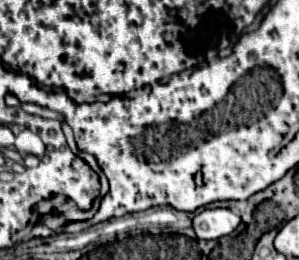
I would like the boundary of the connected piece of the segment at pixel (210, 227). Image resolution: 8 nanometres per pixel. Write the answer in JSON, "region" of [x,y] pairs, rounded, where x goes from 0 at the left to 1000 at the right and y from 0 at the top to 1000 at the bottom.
{"region":[[[686,800],[652,823],[645,885],[659,915],[726,923],[773,900],[806,862],[806,838],[759,800]]]}

